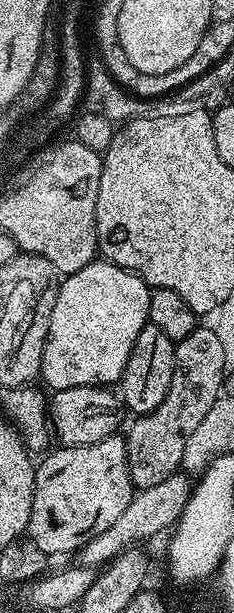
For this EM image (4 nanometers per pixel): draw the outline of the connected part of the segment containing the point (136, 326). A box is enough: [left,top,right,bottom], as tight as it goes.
[41,260,151,391]

